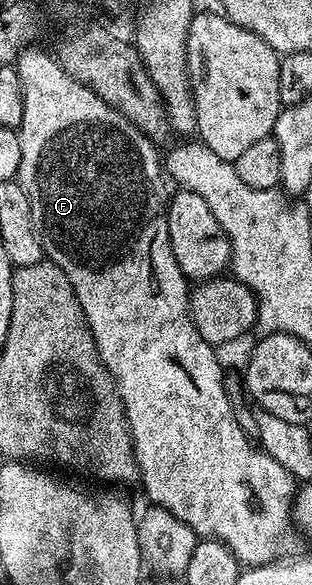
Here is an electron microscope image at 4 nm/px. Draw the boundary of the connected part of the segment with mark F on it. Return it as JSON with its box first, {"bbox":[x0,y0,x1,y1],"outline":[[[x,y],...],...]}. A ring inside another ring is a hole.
{"bbox":[16,47,296,566],"outline":[[[41,47],[23,49],[16,60],[20,91],[24,95],[24,119],[22,127],[18,130],[20,139],[20,167],[18,168],[17,182],[24,187],[28,195],[28,203],[32,207],[34,227],[38,231],[38,238],[42,240],[43,254],[68,275],[68,283],[76,291],[76,299],[80,299],[80,307],[86,316],[88,327],[94,336],[100,359],[104,367],[114,377],[118,385],[120,399],[124,403],[126,422],[132,435],[134,454],[138,464],[140,486],[146,492],[151,506],[167,509],[176,519],[180,519],[199,538],[211,541],[223,541],[232,551],[234,558],[243,566],[266,565],[279,556],[278,548],[286,541],[286,536],[292,530],[292,514],[296,496],[296,482],[292,474],[284,471],[272,455],[268,455],[257,444],[252,443],[248,435],[240,429],[233,415],[232,407],[225,394],[224,370],[218,362],[215,346],[210,345],[201,338],[200,331],[194,326],[190,316],[190,294],[188,279],[180,271],[176,263],[176,255],[172,255],[172,243],[168,231],[168,192],[166,193],[167,178],[164,176],[164,165],[160,160],[160,153],[156,150],[155,142],[149,141],[142,132],[134,126],[124,115],[117,113],[94,89],[84,87],[49,52]]]}

